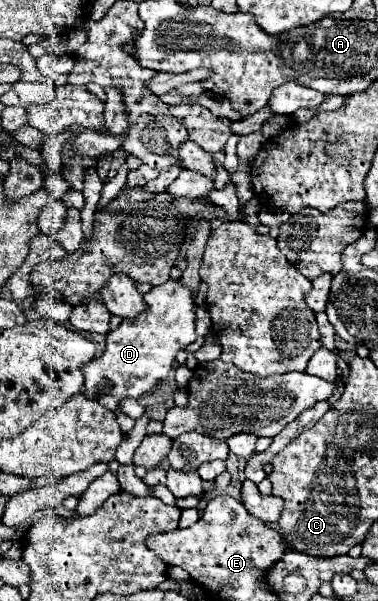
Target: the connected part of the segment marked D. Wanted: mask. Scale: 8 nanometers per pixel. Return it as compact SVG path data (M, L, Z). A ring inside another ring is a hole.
M169 279L169 283L157 285L149 293L145 293L143 299L147 303L147 309L135 319L123 319L117 329L109 331L105 353L83 367L83 393L91 399L97 399L113 413L119 411L121 399L139 399L143 393L151 391L159 383L159 379L167 377L175 363L177 351L185 349L197 339L193 289Z

